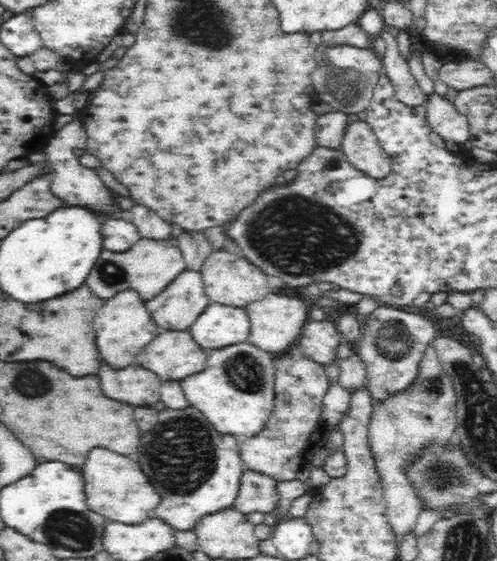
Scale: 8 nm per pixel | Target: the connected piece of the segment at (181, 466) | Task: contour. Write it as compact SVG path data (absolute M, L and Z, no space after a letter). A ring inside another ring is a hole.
M189 405L184 411L174 411L168 408L160 411L156 427L153 427L150 433L146 433L142 437L142 441L150 441L150 445L146 449L148 451L148 463L142 463L142 451L140 451L138 461L162 497L159 506L154 511L154 517L164 521L169 527L172 527L172 530L191 531L203 517L218 513L234 505L244 472L242 458L240 458L238 451L239 441L232 437L220 435L216 433L216 430L212 431L212 426L209 425L208 420L196 408ZM164 453L168 453L172 457L172 463L162 461Z

